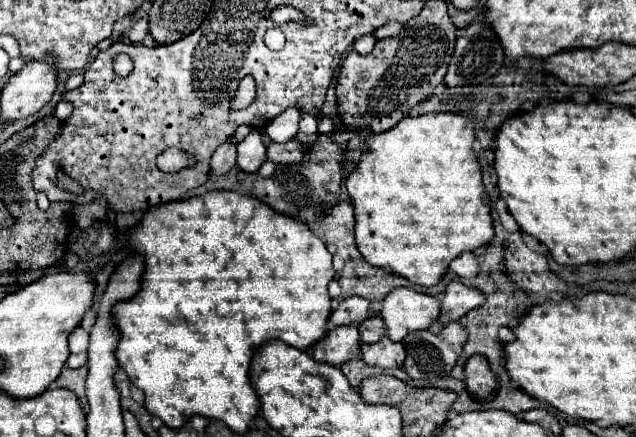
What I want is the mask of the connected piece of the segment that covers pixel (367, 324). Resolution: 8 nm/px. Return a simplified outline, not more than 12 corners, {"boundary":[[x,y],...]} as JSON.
{"boundary":[[381,315],[359,323],[363,343],[377,343],[385,335]]}

